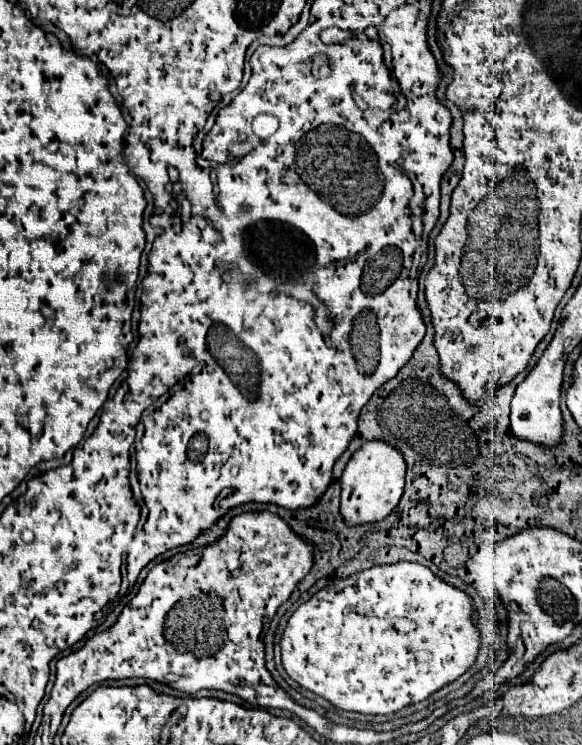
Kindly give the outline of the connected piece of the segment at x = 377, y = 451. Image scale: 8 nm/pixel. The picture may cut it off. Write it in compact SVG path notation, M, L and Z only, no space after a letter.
M367 440L347 462L341 476L341 514L347 524L357 526L385 518L399 502L405 482L405 458L385 440Z

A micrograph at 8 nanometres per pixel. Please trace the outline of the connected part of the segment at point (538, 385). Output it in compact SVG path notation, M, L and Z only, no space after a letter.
M553 356L539 358L535 368L517 386L511 402L511 430L517 438L531 440L543 446L555 446L561 440L563 432L563 418L559 410L561 382L563 382L563 362L553 360Z

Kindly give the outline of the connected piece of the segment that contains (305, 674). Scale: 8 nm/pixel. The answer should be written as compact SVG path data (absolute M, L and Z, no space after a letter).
M421 564L373 566L333 580L293 612L281 636L283 668L297 684L341 710L391 714L425 700L471 668L479 652L479 632L471 622L471 608L471 598L465 592L445 584Z

